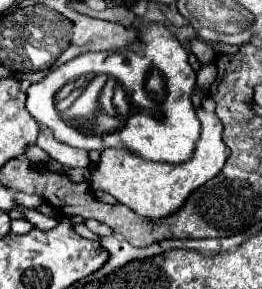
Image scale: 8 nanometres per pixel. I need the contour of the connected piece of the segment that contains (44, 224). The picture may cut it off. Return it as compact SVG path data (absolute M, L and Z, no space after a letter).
M22 210L24 212L24 216L26 216L26 220L28 222L32 222L36 228L40 228L40 230L52 230L52 228L56 228L58 226L58 218L52 218L52 216L44 216L44 214L40 214L38 210Z

